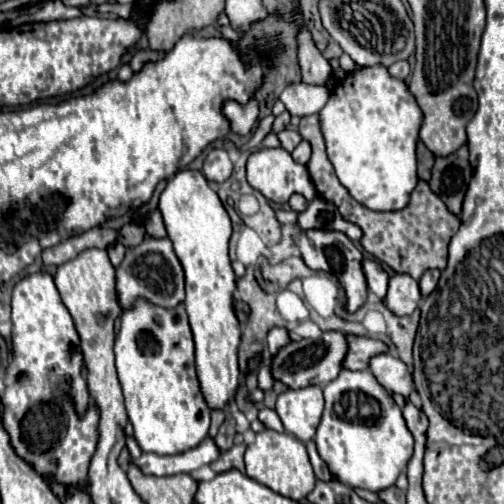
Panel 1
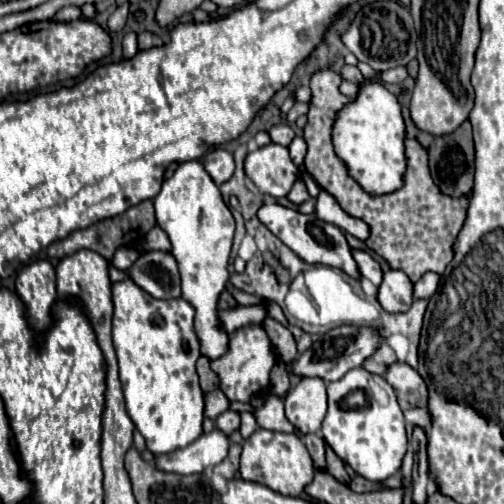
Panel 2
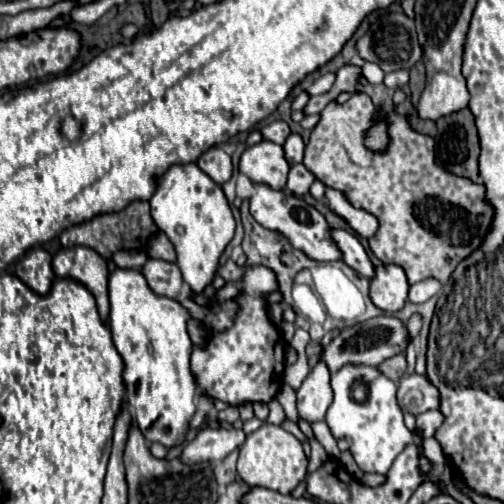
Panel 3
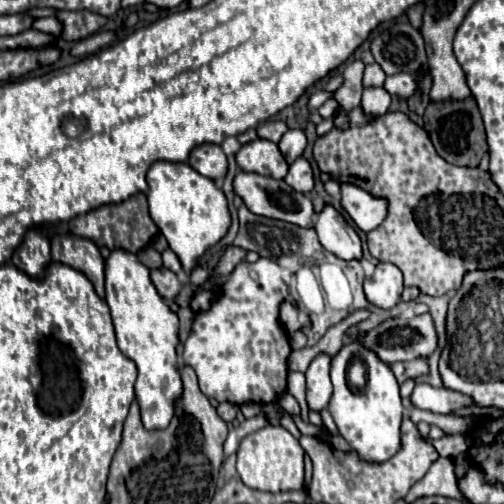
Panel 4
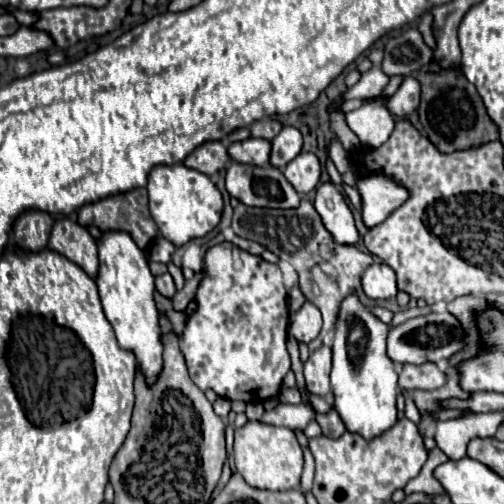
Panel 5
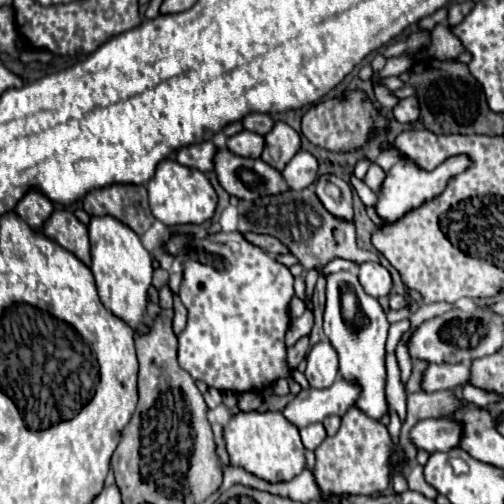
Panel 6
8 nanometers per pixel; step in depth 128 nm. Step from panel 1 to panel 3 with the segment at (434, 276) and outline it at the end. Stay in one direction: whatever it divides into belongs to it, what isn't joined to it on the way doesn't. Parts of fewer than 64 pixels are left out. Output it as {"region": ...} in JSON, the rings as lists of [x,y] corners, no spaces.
{"region":[[[422,280],[422,282],[410,286],[408,298],[410,298],[410,302],[420,304],[420,302],[426,302],[428,298],[432,298],[438,290],[440,290],[440,282],[438,280]]]}

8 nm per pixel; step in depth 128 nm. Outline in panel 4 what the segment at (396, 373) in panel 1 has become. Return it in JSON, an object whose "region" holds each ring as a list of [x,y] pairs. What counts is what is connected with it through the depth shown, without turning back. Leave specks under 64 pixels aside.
{"region":[[[416,384],[412,392],[412,404],[430,412],[454,412],[460,408],[476,408],[474,400],[462,392],[454,392],[448,388],[434,388],[430,384]]]}

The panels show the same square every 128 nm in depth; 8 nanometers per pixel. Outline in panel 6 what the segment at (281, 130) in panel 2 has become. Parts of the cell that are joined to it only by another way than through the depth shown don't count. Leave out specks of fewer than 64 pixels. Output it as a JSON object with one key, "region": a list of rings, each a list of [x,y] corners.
{"region":[[[252,112],[252,114],[248,114],[248,116],[244,116],[244,120],[242,120],[242,124],[244,124],[244,128],[246,130],[250,130],[250,132],[256,132],[256,134],[268,134],[270,130],[272,130],[272,118],[268,116],[268,114],[260,114],[260,112]]]}

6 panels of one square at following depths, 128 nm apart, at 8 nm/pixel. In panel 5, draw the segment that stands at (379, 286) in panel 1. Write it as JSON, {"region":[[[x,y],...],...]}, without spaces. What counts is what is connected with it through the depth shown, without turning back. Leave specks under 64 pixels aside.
{"region":[[[322,182],[316,188],[314,208],[322,216],[328,232],[332,232],[332,236],[336,236],[336,242],[340,242],[340,244],[358,242],[358,230],[354,226],[354,216],[346,204],[344,194],[332,182]]]}

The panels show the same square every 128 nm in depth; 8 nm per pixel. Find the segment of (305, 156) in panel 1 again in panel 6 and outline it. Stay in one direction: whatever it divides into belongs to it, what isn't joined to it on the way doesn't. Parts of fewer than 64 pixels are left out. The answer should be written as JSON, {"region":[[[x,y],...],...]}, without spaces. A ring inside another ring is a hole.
{"region":[[[276,122],[274,128],[264,136],[264,140],[266,140],[266,150],[262,160],[276,170],[282,170],[292,160],[292,156],[300,150],[298,132],[284,122]],[[276,150],[278,150],[278,156],[274,158],[272,152]]]}

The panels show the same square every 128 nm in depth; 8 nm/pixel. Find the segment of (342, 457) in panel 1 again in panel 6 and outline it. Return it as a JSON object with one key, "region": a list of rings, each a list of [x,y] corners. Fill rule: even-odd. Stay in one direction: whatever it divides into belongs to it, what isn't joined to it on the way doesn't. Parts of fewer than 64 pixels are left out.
{"region":[[[336,272],[336,274],[328,274],[326,276],[326,308],[324,308],[324,334],[328,336],[328,340],[332,342],[332,346],[336,348],[338,356],[340,356],[340,376],[348,378],[348,380],[356,380],[362,386],[362,394],[360,400],[356,402],[356,406],[366,412],[368,416],[372,416],[374,420],[380,420],[382,414],[388,412],[386,406],[386,398],[384,398],[384,382],[386,382],[386,368],[384,368],[384,344],[386,344],[386,336],[388,336],[388,320],[386,314],[380,306],[380,302],[366,294],[358,282],[358,278],[352,272]],[[346,286],[350,288],[356,298],[358,298],[358,310],[364,316],[362,324],[352,324],[342,316],[342,306],[340,306],[340,288]]]}

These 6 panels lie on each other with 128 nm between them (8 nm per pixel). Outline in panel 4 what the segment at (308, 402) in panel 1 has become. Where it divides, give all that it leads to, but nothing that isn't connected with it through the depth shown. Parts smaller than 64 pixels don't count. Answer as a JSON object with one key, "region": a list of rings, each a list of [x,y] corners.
{"region":[[[318,354],[308,370],[306,370],[306,400],[310,410],[322,410],[328,406],[330,394],[332,394],[332,384],[330,384],[330,356],[328,354]]]}

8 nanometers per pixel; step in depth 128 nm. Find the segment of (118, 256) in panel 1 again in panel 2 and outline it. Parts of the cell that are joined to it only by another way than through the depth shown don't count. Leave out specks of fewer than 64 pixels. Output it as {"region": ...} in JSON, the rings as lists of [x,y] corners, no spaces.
{"region":[[[120,248],[120,250],[114,254],[112,264],[114,264],[118,270],[128,270],[138,258],[140,258],[140,252],[138,252],[138,250],[134,250],[134,248]]]}

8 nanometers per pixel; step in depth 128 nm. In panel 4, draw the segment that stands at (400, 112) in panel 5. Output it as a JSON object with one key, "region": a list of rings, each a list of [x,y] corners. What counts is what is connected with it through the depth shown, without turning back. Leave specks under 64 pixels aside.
{"region":[[[402,72],[400,76],[388,76],[384,88],[402,100],[408,100],[416,92],[416,80],[410,74]]]}

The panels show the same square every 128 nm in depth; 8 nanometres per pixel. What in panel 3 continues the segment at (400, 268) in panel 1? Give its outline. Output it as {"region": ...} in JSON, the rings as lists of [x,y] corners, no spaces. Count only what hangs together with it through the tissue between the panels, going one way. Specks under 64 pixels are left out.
{"region":[[[356,92],[346,104],[330,102],[322,110],[322,118],[310,134],[310,146],[306,146],[304,152],[304,166],[328,188],[344,192],[352,204],[368,210],[378,218],[378,232],[368,240],[368,246],[378,260],[384,264],[398,264],[406,272],[408,284],[416,284],[426,278],[436,278],[446,284],[460,260],[468,258],[482,246],[484,236],[490,232],[494,220],[494,206],[486,198],[484,184],[476,184],[438,166],[434,158],[434,138],[416,132],[408,118],[396,110],[384,116],[390,138],[388,148],[384,152],[368,150],[364,144],[366,130],[370,130],[376,120],[376,108],[366,92]]]}

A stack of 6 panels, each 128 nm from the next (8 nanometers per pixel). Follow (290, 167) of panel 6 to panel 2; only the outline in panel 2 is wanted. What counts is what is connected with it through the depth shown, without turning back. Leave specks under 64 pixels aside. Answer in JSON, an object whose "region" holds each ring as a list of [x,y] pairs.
{"region":[[[298,178],[298,180],[294,182],[290,194],[288,194],[288,200],[294,202],[294,204],[302,204],[302,202],[306,202],[308,198],[310,198],[310,194],[308,194],[308,190],[306,190],[306,184],[304,184],[302,178]]]}

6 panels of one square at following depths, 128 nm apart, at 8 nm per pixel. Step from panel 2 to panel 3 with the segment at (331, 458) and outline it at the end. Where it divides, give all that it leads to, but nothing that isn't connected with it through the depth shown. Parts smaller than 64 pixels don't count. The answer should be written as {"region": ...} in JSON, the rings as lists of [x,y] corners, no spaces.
{"region":[[[322,420],[322,422],[314,422],[312,424],[312,432],[314,432],[314,438],[324,446],[324,450],[328,452],[330,458],[338,458],[340,456],[340,450],[336,446],[336,438],[332,436],[328,424]]]}

